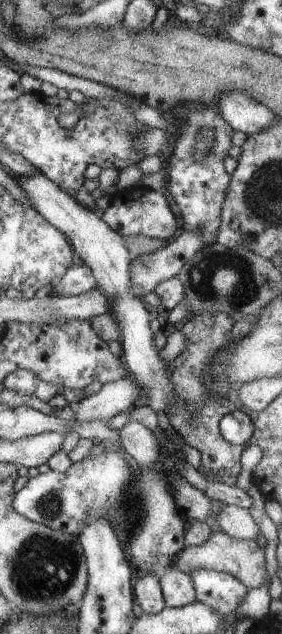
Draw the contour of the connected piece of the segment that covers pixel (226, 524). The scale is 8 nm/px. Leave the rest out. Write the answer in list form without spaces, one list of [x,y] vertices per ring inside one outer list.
[[[225,504],[221,506],[220,510],[215,512],[215,521],[221,532],[235,539],[258,540],[259,527],[253,521],[250,510]]]

